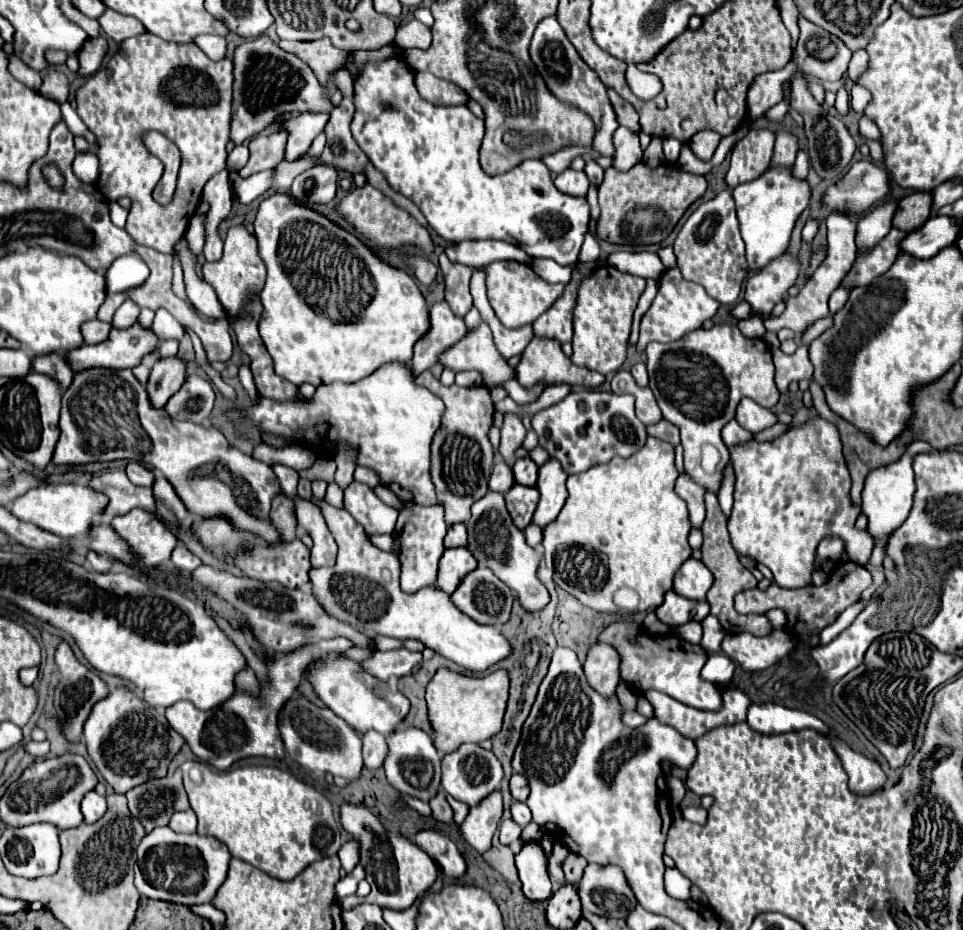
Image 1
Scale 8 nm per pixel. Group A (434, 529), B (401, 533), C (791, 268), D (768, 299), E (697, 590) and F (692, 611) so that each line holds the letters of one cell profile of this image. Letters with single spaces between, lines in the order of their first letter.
A B
C D
E
F

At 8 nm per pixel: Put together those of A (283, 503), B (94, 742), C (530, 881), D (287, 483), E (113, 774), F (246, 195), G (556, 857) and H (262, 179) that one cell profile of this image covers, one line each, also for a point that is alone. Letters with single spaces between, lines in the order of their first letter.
A
B E
C
D
F H
G

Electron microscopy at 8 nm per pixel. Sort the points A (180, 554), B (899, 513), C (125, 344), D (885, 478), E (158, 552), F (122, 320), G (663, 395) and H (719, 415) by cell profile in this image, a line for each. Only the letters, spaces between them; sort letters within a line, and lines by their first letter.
A
B D
C
E
F
G H

